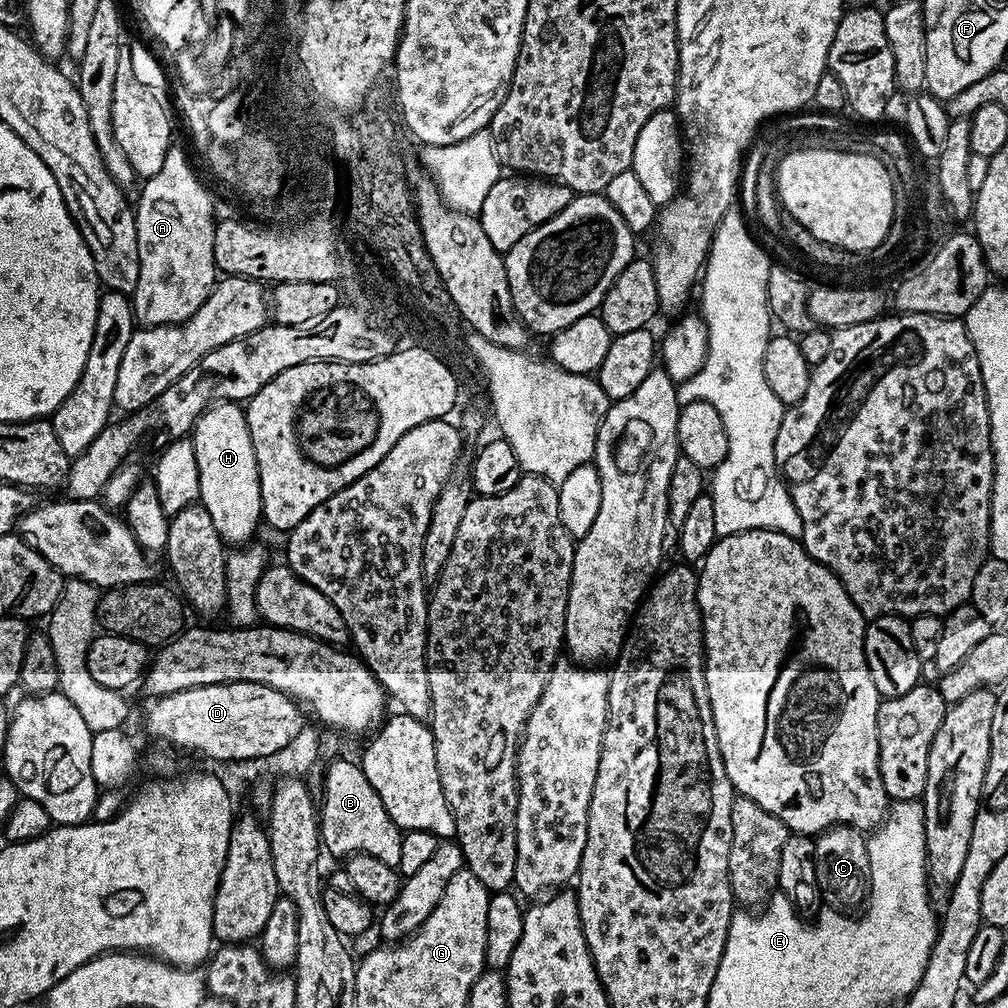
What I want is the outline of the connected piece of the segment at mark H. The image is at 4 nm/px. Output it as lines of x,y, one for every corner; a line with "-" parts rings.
221,402
214,404
196,419
196,427
190,433
194,454
198,462
199,503
204,505
211,520
214,521
214,530
218,530
218,534
228,546
247,545
255,537
252,535
255,534
256,527
261,527
262,524
262,494
260,493
258,462
244,414
245,409
239,403

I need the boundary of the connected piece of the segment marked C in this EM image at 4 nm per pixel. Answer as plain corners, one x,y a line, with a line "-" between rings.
834,824
819,833
815,841
814,858
823,903
833,912
859,913
865,907
870,891
870,858
865,833
849,824

